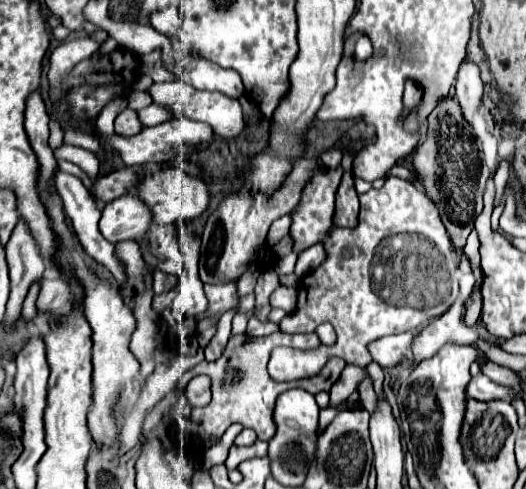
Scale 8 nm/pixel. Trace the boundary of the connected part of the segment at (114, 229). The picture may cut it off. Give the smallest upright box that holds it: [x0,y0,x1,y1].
[99,195,153,243]

